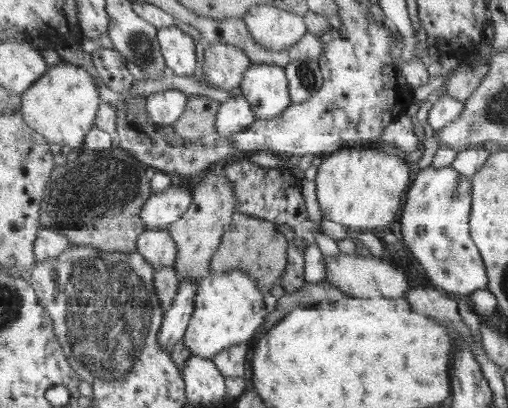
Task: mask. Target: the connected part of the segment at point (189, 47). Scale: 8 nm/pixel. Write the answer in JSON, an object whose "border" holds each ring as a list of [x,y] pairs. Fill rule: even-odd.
{"border":[[[166,27],[158,30],[159,44],[167,66],[175,75],[192,76],[200,68],[197,62],[196,41],[181,28]]]}

